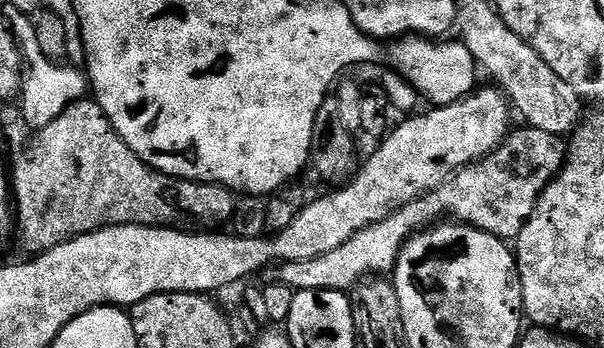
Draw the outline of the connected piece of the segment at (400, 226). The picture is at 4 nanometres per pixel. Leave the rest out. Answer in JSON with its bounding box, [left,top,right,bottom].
[275,125,566,292]

